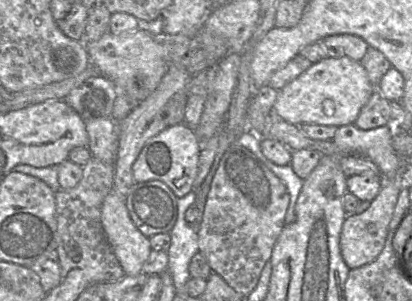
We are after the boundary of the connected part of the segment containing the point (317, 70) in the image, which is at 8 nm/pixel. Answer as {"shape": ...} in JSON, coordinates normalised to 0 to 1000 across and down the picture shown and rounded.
{"shape":[[[794,189],[757,213],[752,226],[680,296],[663,359],[704,412],[828,422],[862,409],[876,362],[910,299],[891,236],[874,206],[847,189]]]}

